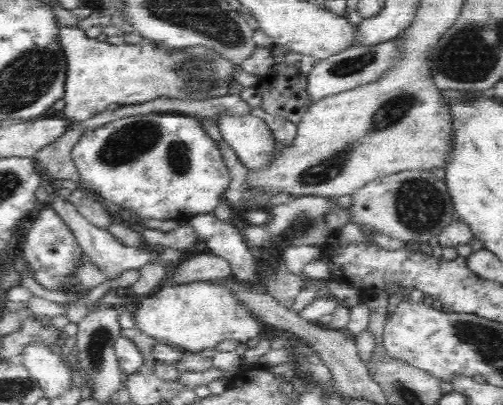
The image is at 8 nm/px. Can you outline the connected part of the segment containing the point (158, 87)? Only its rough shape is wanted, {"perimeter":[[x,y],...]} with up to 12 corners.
{"perimeter":[[59,24],[69,123],[157,97],[225,97],[231,63],[201,45],[115,45]]}

